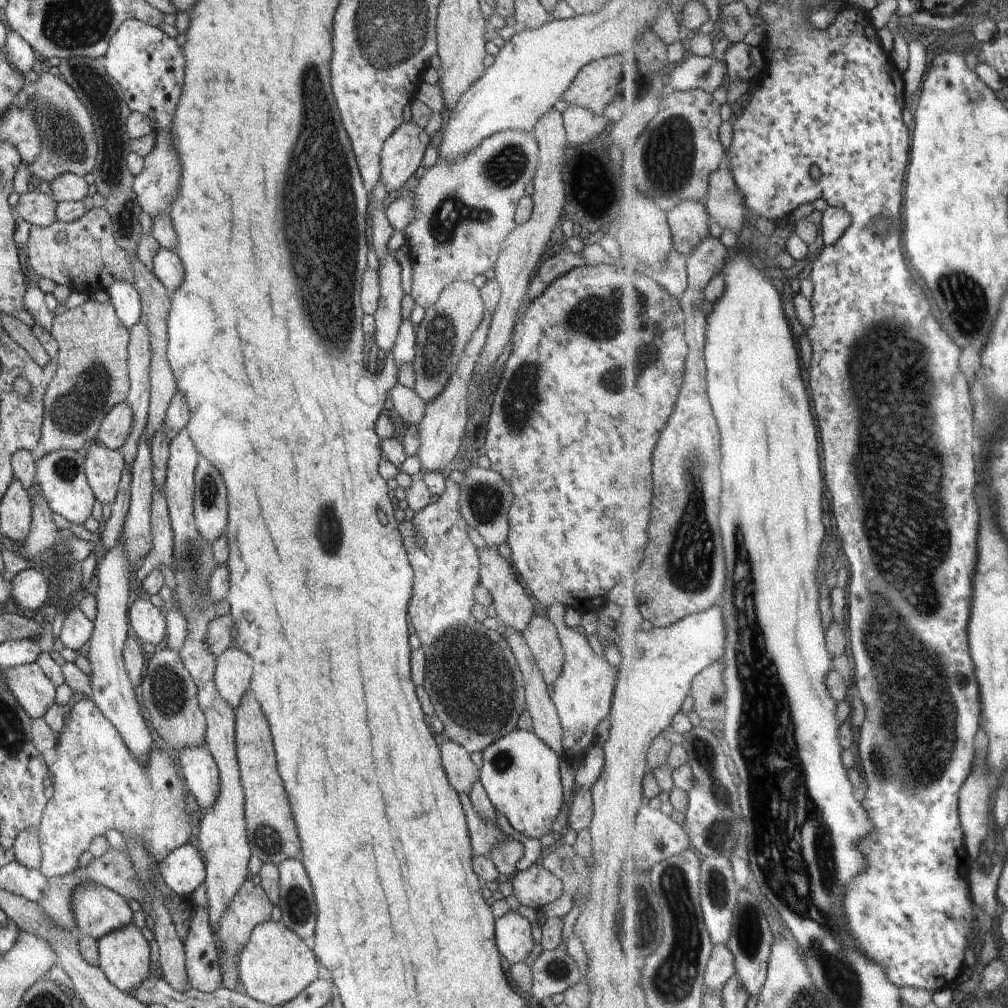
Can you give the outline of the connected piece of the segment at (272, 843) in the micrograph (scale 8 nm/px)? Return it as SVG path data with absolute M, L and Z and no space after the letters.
M250 689L242 695L240 704L235 708L235 741L244 793L247 839L252 856L260 858L263 863L275 865L286 859L302 860L292 810L288 806L288 796L276 768L272 734L260 710L260 703Z

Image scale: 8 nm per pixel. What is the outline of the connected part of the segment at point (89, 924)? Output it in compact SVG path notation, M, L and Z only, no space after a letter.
M94 881L73 890L72 906L76 934L98 940L113 930L134 923L132 910L120 894Z

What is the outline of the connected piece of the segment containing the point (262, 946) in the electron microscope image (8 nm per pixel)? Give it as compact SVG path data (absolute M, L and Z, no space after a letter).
M270 920L253 928L249 941L240 951L238 968L246 994L258 1002L277 1007L290 1002L318 978L320 965L313 950L293 930L282 922Z

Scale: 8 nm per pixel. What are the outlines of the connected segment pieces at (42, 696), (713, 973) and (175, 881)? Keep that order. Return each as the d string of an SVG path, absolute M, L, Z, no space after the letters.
M37 663L4 669L1 676L12 696L34 720L43 717L56 698L56 687Z
M729 945L715 946L713 958L707 969L705 988L707 992L722 994L725 984L737 975L737 958Z
M190 842L167 854L157 867L166 886L178 896L192 894L205 882L203 857Z

